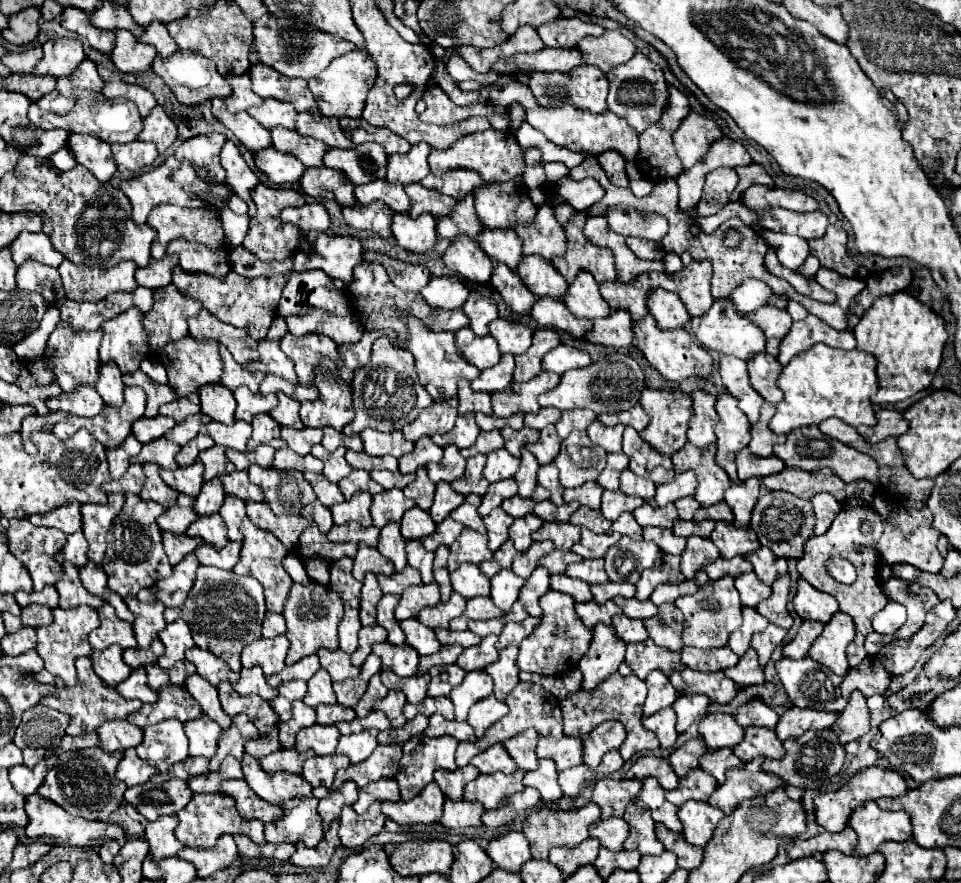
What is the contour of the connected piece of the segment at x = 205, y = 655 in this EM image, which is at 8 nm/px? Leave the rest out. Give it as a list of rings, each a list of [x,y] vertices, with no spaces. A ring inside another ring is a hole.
[[[194,646],[192,650],[188,650],[186,654],[186,660],[190,660],[194,666],[196,666],[196,672],[208,680],[210,684],[218,684],[222,680],[228,680],[228,682],[236,682],[240,678],[238,672],[232,672],[230,666],[222,660],[222,658],[216,658],[212,652],[208,650],[200,650],[198,646]]]

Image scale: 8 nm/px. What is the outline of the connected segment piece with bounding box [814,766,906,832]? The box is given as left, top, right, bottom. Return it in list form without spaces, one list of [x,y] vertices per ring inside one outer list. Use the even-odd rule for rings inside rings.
[[[870,766],[870,768],[862,768],[860,772],[856,772],[840,790],[836,792],[826,792],[826,794],[820,794],[814,798],[814,812],[816,812],[816,822],[828,830],[828,832],[838,832],[840,828],[844,830],[848,826],[848,818],[852,814],[852,810],[856,806],[860,806],[862,802],[868,802],[868,800],[878,800],[882,796],[890,796],[890,798],[896,798],[896,796],[902,796],[906,792],[906,782],[904,778],[894,772],[894,770],[882,770],[878,766]]]

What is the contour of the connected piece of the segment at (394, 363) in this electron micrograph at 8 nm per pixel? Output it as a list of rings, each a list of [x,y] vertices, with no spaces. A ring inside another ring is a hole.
[[[380,338],[374,344],[374,354],[372,354],[370,362],[356,372],[356,378],[352,382],[356,418],[348,426],[344,426],[342,432],[346,436],[360,434],[364,428],[374,428],[374,430],[380,430],[380,432],[400,430],[404,424],[416,420],[420,410],[428,408],[428,402],[432,404],[432,398],[420,386],[420,382],[400,386],[400,384],[392,382],[394,376],[416,376],[414,358],[412,358],[412,354],[408,350],[394,348],[386,338]]]

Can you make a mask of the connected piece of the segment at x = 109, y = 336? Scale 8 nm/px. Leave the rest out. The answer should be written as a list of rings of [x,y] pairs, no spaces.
[[[132,308],[120,314],[120,318],[112,318],[104,322],[104,338],[100,344],[100,362],[116,362],[118,368],[126,372],[134,372],[144,358],[148,358],[148,338],[144,338],[142,326],[144,314]]]

